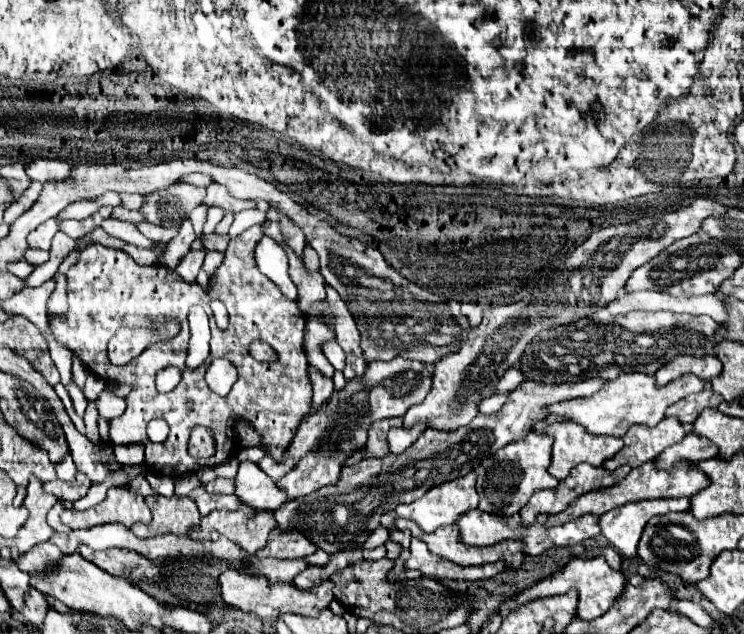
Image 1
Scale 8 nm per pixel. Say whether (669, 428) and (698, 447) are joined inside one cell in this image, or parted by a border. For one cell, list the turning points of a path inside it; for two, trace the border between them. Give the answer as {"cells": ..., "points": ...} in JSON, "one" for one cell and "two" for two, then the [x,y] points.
{"cells":"two","points":[[653,461],[666,449],[681,442],[689,432]]}

